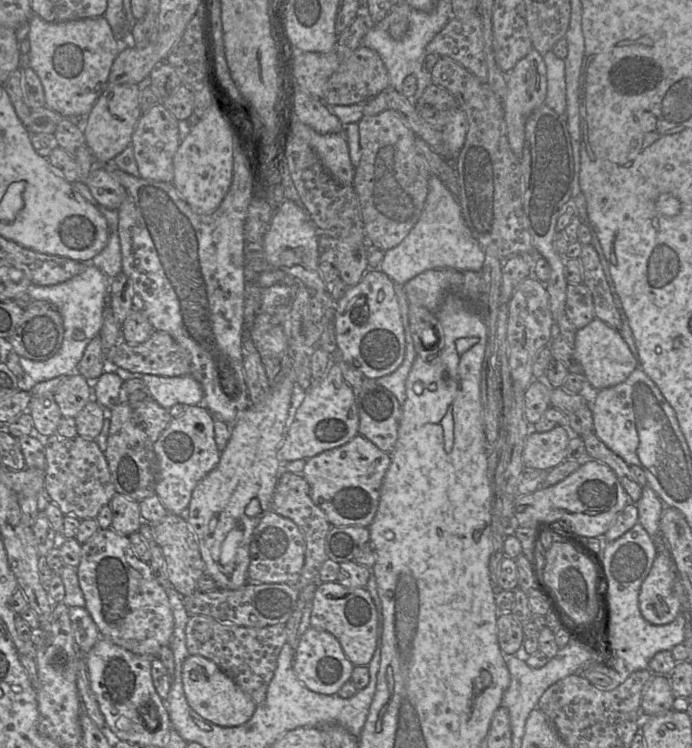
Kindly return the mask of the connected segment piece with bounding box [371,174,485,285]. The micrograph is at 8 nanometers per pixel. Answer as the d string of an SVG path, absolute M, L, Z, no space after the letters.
M431 174L420 219L407 237L398 246L385 251L381 264L371 270L382 271L394 283L404 285L422 272L435 268L481 272L484 261L485 251L469 229L459 201L438 176Z

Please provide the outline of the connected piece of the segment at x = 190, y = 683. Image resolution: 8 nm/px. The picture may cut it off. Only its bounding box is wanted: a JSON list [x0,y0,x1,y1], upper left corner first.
[182,655,257,727]

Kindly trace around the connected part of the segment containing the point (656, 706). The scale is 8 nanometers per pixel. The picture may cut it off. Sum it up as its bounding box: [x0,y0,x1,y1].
[641,674,675,716]

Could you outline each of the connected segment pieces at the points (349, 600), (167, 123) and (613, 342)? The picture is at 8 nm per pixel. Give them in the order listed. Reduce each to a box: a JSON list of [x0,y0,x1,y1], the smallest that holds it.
[[310,582,377,666],[131,103,180,183],[573,319,639,391]]

